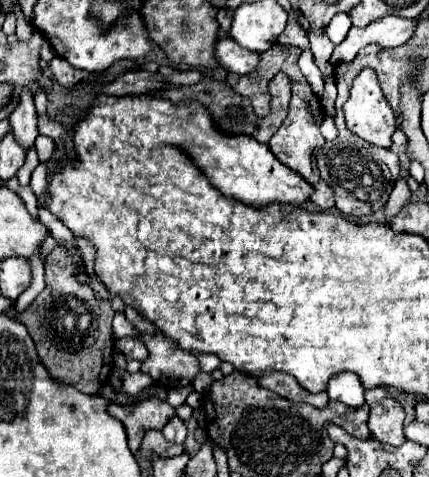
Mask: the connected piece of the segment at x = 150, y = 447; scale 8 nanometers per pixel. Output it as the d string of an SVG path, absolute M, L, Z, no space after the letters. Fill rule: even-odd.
M149 430L141 442L141 456L149 460L149 456L177 456L183 454L185 446L169 444L159 430Z

